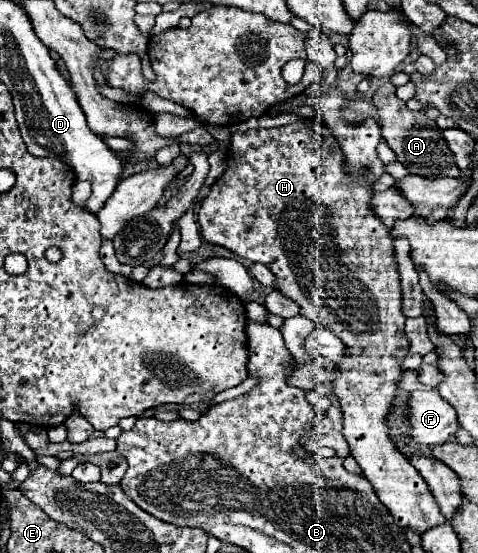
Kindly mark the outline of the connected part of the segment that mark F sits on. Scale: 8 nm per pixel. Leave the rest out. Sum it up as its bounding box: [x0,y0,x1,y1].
[407,391,459,445]

